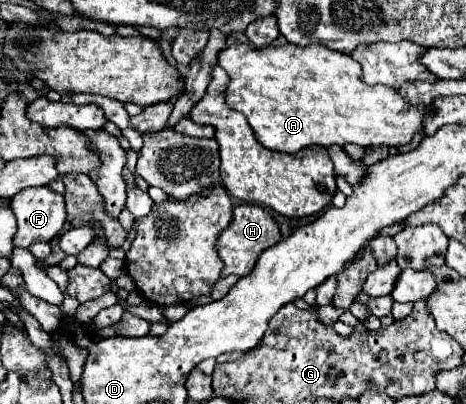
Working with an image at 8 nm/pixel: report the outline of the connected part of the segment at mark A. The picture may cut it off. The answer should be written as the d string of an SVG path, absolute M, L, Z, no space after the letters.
M234 44L224 48L218 54L218 64L228 72L230 84L226 90L226 102L242 112L252 126L256 138L270 150L288 152L294 154L308 146L344 146L348 142L358 146L400 146L410 144L414 134L424 132L424 118L432 114L432 106L422 104L410 104L404 100L404 96L384 84L368 86L360 80L362 66L346 54L332 52L326 46L310 44L310 46L296 46L296 44L284 44L278 48L266 46L266 48L254 48L252 44Z

